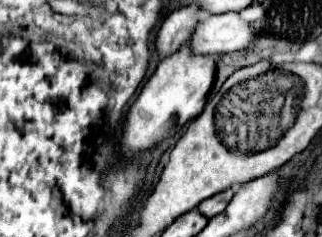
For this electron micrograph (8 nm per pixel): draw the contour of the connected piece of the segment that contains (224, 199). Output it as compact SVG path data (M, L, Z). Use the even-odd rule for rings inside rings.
M225 189L225 191L217 193L215 197L209 197L207 201L201 201L201 203L197 205L197 209L199 209L199 213L203 213L207 219L209 219L209 217L215 217L215 215L219 215L219 213L225 211L225 207L229 205L231 197L233 197L233 193L231 193L229 189Z

